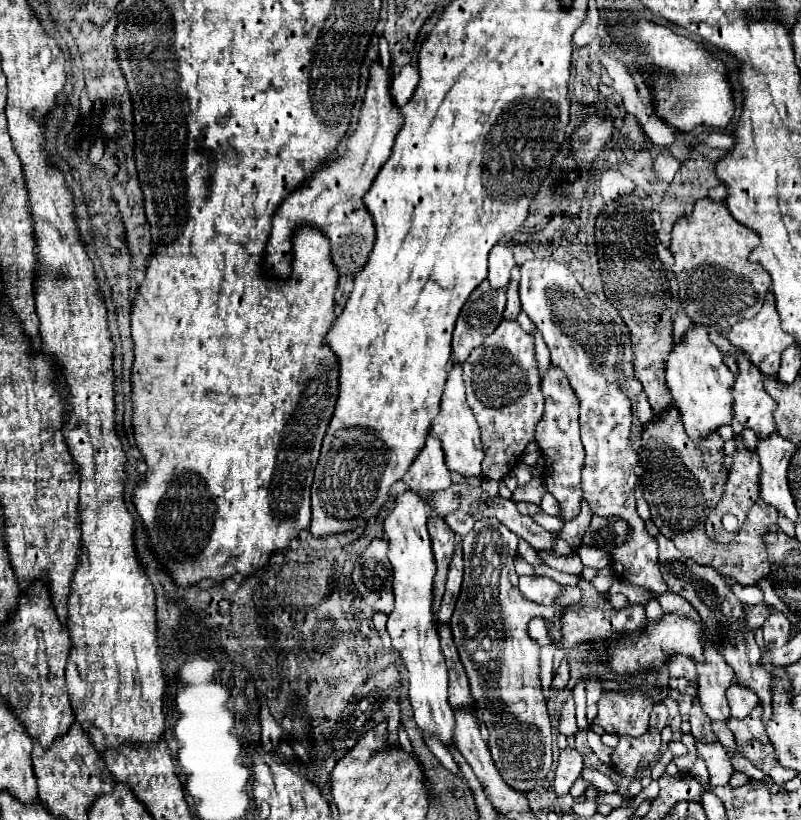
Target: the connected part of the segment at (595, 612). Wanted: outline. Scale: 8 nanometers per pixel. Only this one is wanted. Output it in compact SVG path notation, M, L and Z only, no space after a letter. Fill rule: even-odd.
M579 579L577 587L581 589L583 597L577 605L571 605L563 611L561 615L561 647L573 647L579 641L589 641L589 639L609 639L615 637L621 629L637 629L645 623L643 609L639 607L623 607L623 609L613 609L605 597L599 595L599 591L585 579Z

